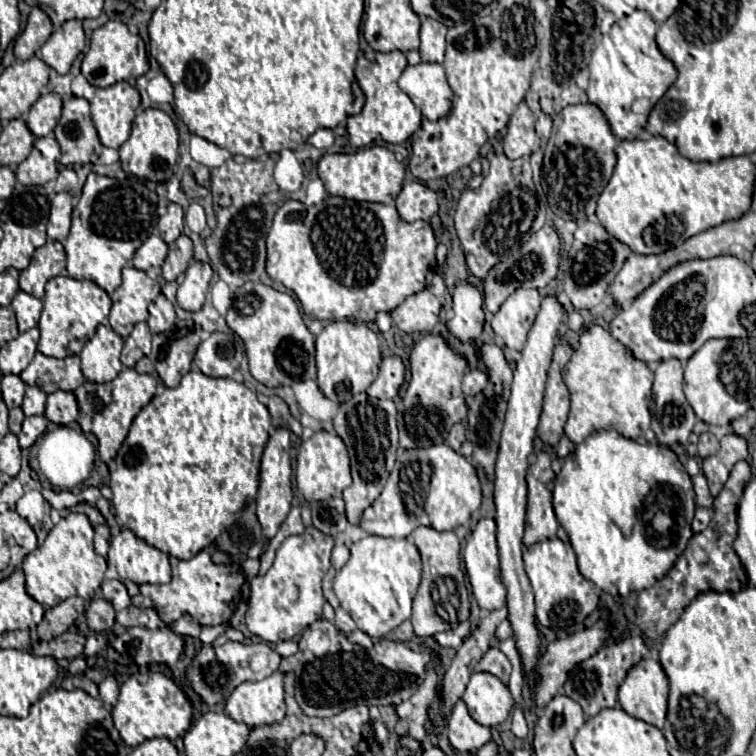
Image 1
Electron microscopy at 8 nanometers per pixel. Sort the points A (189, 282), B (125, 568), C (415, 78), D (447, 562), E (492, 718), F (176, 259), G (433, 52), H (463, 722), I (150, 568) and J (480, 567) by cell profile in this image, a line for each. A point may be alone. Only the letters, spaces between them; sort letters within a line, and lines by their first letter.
A
B I
C
D
E
F
G
H
J

